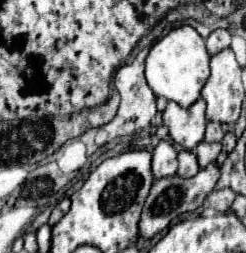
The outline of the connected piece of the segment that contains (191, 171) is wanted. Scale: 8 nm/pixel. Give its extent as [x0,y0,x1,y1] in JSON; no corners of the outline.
[177,150,199,178]

